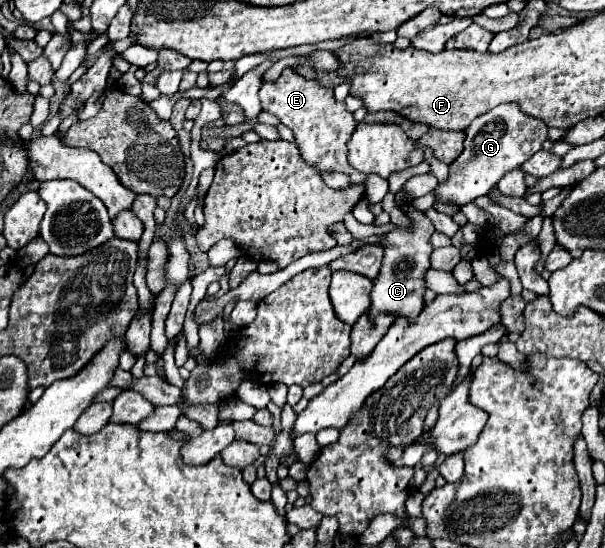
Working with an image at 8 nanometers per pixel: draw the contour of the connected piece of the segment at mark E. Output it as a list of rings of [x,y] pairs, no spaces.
[[[285,68],[275,82],[263,82],[259,100],[263,110],[275,114],[287,128],[291,128],[303,162],[319,170],[319,174],[345,172],[351,176],[351,184],[365,184],[365,174],[359,174],[347,162],[347,138],[351,138],[357,122],[345,102],[335,98],[333,90],[333,86],[325,86],[319,80],[307,80],[295,70]]]

